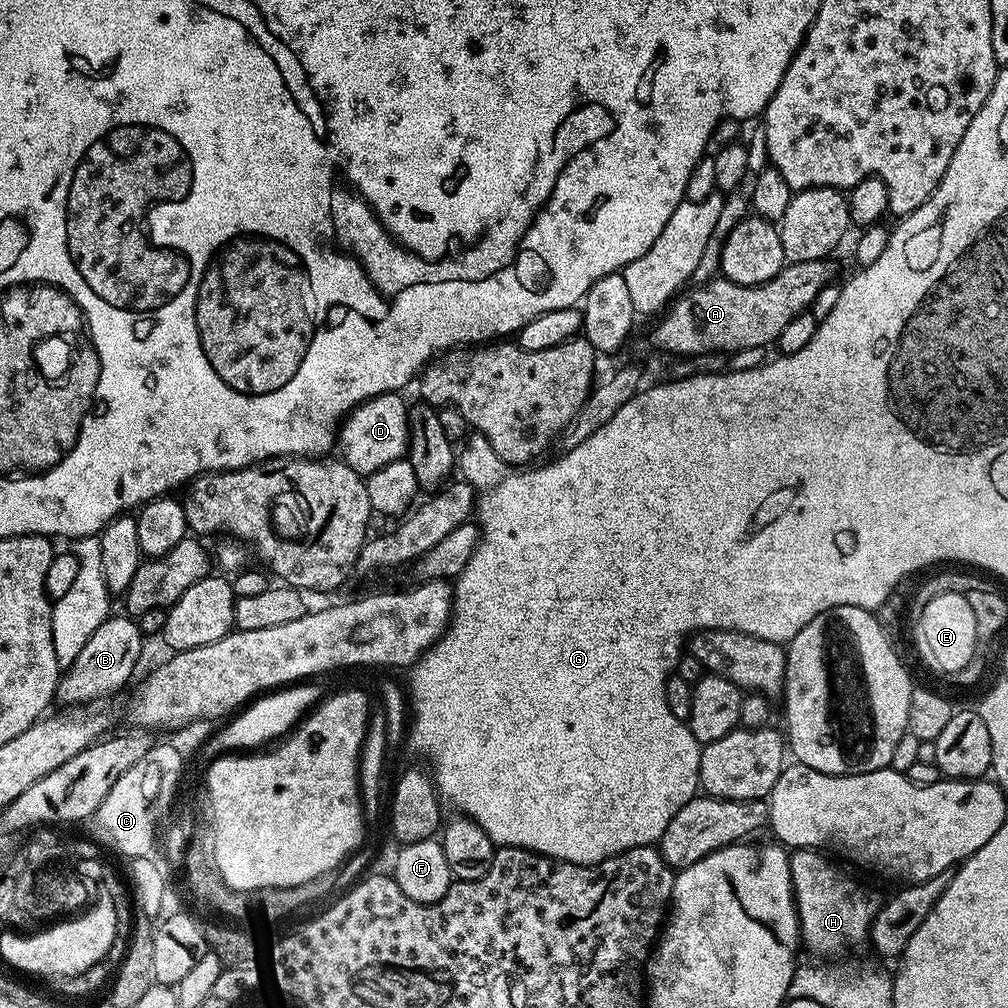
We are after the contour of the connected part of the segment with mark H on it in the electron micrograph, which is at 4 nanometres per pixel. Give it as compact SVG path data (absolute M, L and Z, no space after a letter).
M798 848L787 857L788 869L792 872L792 890L794 893L794 912L798 917L798 936L816 956L836 956L855 944L869 939L872 923L882 905L882 896L863 888L848 872L843 872L823 851L815 848Z

